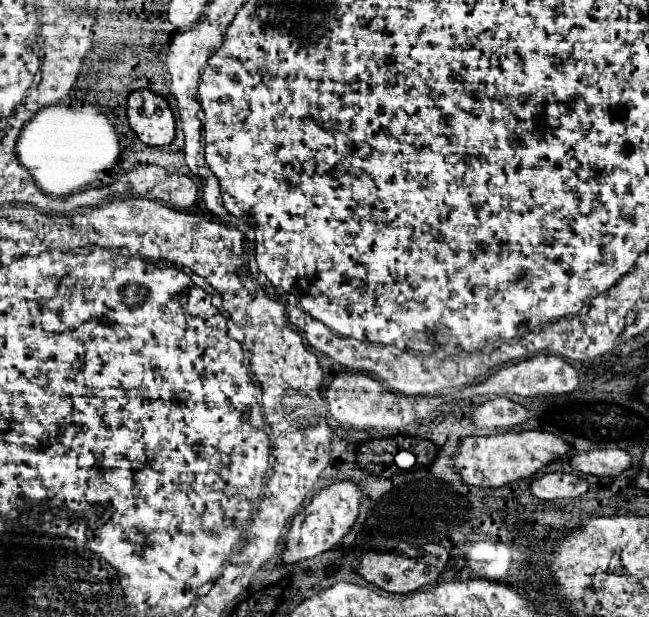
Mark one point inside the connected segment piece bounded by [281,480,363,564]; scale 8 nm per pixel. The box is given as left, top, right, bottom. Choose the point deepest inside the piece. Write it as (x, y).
(329, 516)

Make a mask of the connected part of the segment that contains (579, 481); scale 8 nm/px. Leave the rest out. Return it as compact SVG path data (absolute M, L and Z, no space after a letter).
M547 472L535 482L531 482L529 488L531 488L531 494L539 500L577 498L587 492L587 480L567 472Z

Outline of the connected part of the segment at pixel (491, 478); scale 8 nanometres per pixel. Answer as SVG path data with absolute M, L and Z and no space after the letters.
M507 432L499 436L467 436L453 454L453 470L467 486L499 488L519 478L529 478L553 460L567 454L569 446L555 434L543 432Z

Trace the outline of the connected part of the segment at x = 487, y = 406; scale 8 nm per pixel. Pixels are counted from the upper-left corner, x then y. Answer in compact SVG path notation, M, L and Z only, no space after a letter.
M507 398L489 400L473 410L475 428L483 434L491 434L491 432L497 434L499 430L519 426L521 422L525 422L525 418L527 418L527 410L521 404L511 402Z

